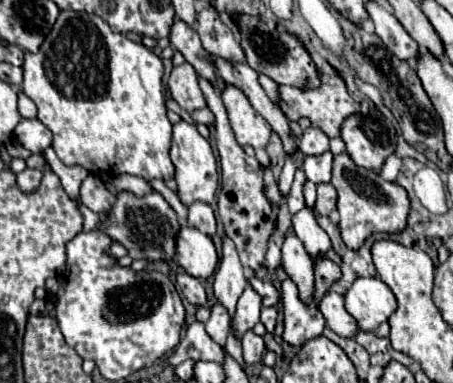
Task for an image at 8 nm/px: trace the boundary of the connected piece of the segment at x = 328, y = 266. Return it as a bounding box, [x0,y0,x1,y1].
[314,259,340,307]

